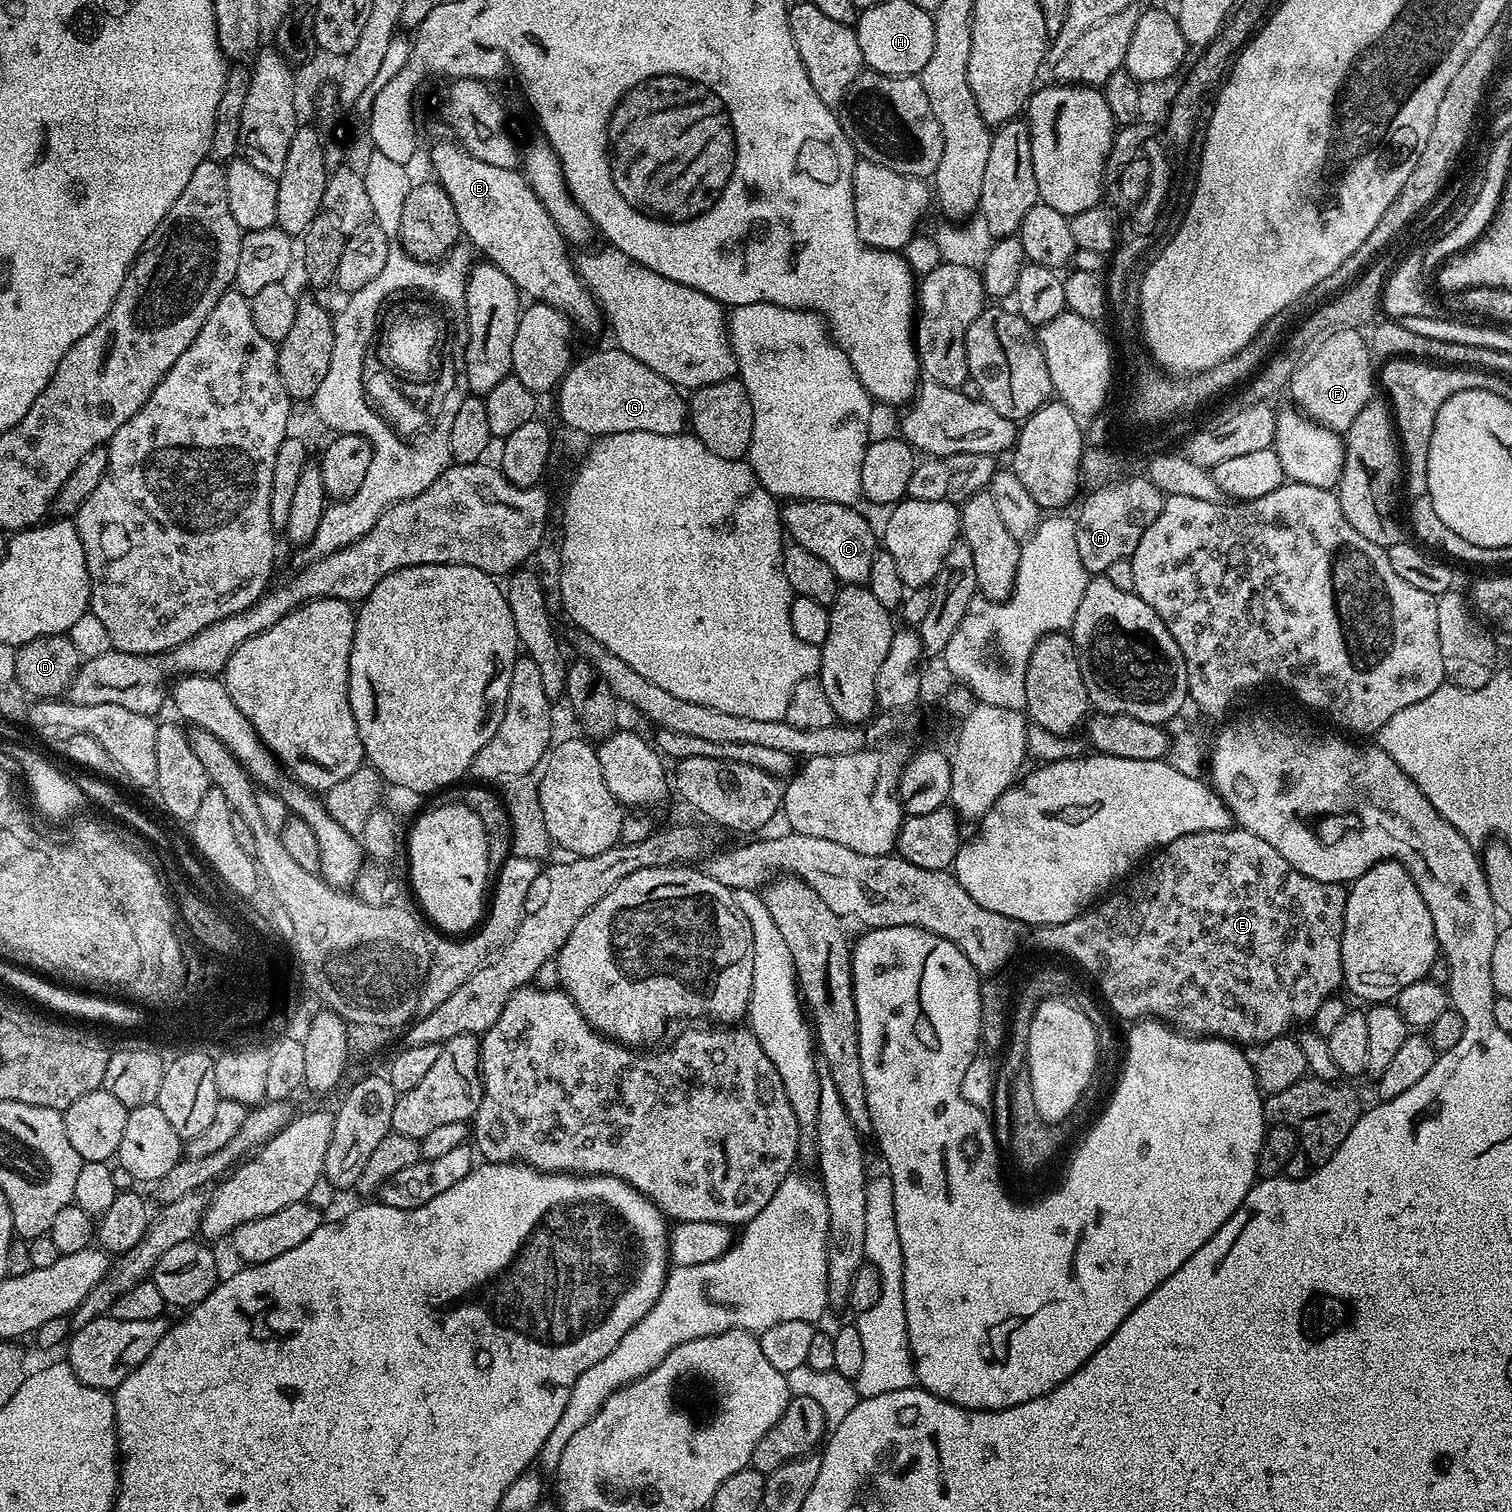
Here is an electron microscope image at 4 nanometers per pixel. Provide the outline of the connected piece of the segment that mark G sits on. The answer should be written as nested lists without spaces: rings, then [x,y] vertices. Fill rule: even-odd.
[[[615,346],[592,352],[581,360],[579,357],[560,381],[555,396],[556,408],[560,411],[559,423],[565,428],[582,430],[590,438],[619,432],[678,436],[690,420],[690,408],[681,389]]]

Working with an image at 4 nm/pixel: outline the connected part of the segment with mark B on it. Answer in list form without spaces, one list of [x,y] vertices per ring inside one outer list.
[[[440,140],[433,146],[432,168],[436,171],[435,179],[444,187],[446,194],[450,194],[450,202],[454,202],[463,239],[468,239],[467,243],[477,253],[480,251],[484,255],[481,257],[498,266],[498,270],[502,270],[502,274],[506,274],[506,278],[510,278],[510,282],[514,282],[514,286],[525,297],[532,296],[528,298],[541,304],[554,305],[559,312],[568,315],[568,319],[579,331],[581,328],[584,332],[596,332],[600,324],[602,328],[600,305],[577,276],[573,257],[568,257],[568,241],[564,239],[558,226],[554,226],[554,218],[550,218],[546,206],[538,202],[534,190],[523,175],[514,168],[490,166],[490,162],[469,156],[459,144],[448,140]]]

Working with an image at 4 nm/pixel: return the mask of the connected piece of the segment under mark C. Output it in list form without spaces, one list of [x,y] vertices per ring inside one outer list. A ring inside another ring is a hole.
[[[793,500],[785,503],[782,508],[782,523],[787,539],[793,544],[810,550],[834,570],[837,581],[841,585],[850,584],[867,585],[870,578],[870,570],[874,566],[874,554],[878,551],[878,536],[872,533],[868,520],[860,512],[855,512],[855,507],[839,504],[838,502],[826,502],[825,500]]]

